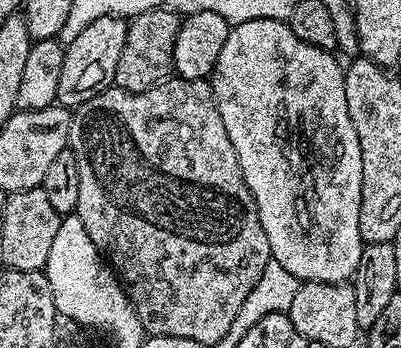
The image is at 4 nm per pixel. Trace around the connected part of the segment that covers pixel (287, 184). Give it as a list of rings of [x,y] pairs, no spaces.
[[[250,19],[246,23],[238,23],[229,28],[226,44],[222,46],[218,63],[210,78],[218,115],[222,115],[226,135],[230,135],[230,143],[234,143],[234,155],[238,155],[238,167],[242,167],[242,179],[246,179],[246,187],[250,187],[254,195],[262,231],[266,231],[266,239],[270,239],[272,260],[278,262],[286,271],[290,271],[290,275],[294,275],[302,283],[305,281],[347,282],[355,274],[366,244],[360,237],[358,223],[362,203],[362,147],[358,147],[358,131],[354,131],[354,123],[350,123],[350,111],[346,108],[345,66],[336,62],[336,55],[335,52],[319,49],[310,43],[302,43],[302,39],[298,39],[298,35],[290,31],[287,21]]]

